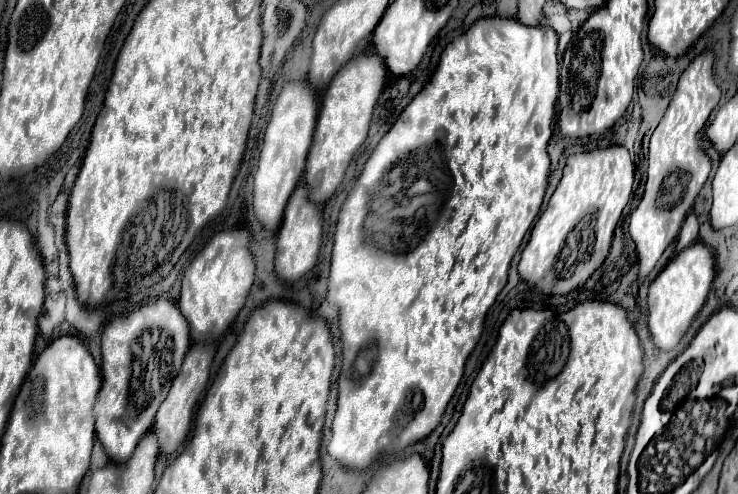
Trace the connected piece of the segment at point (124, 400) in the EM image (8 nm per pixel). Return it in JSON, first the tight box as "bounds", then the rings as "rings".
{"bounds":[94,299,190,463],"rings":[[[158,299],[154,303],[146,303],[140,309],[132,311],[130,315],[114,317],[102,331],[100,349],[102,349],[102,389],[98,395],[98,403],[94,407],[96,413],[96,437],[100,439],[106,455],[112,461],[124,463],[134,453],[140,437],[152,427],[154,415],[164,401],[174,377],[180,371],[184,353],[190,347],[190,333],[188,323],[178,311],[178,307],[170,299]]]}

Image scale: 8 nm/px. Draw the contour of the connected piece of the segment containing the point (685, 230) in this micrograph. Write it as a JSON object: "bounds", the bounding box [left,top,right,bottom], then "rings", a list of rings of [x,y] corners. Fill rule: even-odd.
{"bounds":[676,213,698,249],"rings":[[[690,213],[680,229],[680,235],[678,235],[678,243],[676,243],[676,249],[684,249],[688,247],[696,237],[698,237],[698,219],[694,213]]]}

